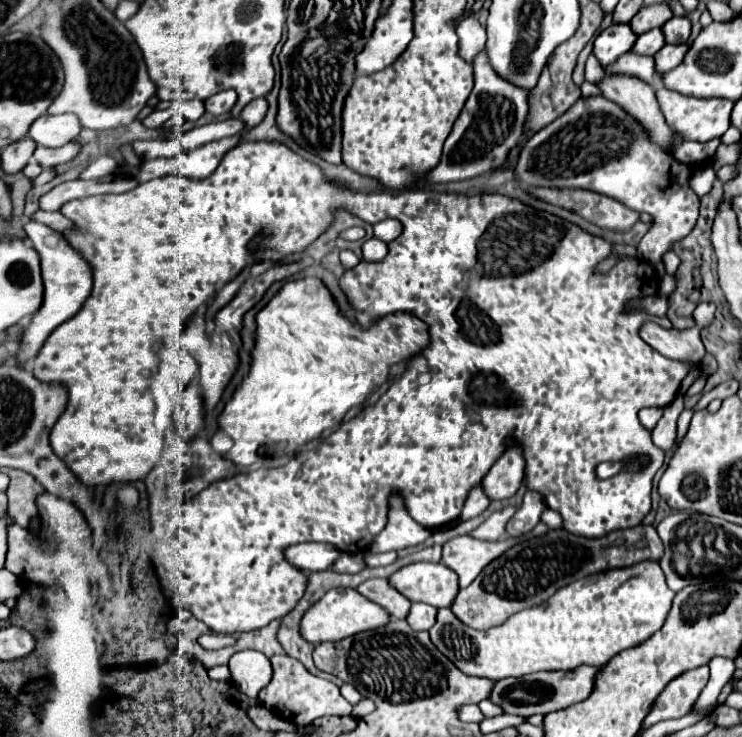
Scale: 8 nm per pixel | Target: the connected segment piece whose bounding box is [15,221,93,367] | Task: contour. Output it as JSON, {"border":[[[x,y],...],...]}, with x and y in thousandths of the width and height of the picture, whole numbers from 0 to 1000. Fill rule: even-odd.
{"border":[[[36,303],[34,305],[36,322],[42,324],[44,335],[50,338],[53,349],[55,349],[55,370],[58,370],[58,414],[55,419],[44,427],[44,433],[39,436],[36,444],[31,444],[31,457],[28,457],[28,468],[23,474],[20,482],[20,493],[28,498],[36,498],[36,490],[44,490],[53,479],[53,474],[58,471],[61,460],[69,455],[69,449],[74,444],[80,444],[82,438],[88,438],[90,433],[96,433],[106,417],[115,411],[115,406],[123,398],[123,387],[125,387],[125,370],[120,357],[96,335],[93,330],[85,324],[82,316],[66,311],[58,303]]]}

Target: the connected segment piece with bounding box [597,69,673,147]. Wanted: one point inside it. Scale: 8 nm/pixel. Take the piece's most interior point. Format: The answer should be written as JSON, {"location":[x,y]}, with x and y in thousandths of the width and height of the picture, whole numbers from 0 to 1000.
{"location":[857,130]}

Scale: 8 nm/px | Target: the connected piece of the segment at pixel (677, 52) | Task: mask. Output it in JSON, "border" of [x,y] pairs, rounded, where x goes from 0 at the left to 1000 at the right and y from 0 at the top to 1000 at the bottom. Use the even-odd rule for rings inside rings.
{"border":[[[918,58],[918,61],[896,61],[885,75],[883,75],[883,85],[885,85],[885,99],[896,99],[896,96],[904,96],[907,91],[912,91],[923,72],[929,69],[929,61],[926,58]]]}

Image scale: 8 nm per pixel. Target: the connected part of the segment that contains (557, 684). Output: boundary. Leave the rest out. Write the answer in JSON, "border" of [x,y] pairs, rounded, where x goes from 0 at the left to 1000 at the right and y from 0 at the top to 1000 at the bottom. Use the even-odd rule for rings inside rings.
{"border":[[[780,902],[778,908],[770,908],[770,910],[724,910],[724,913],[708,916],[708,932],[705,932],[705,919],[683,919],[670,924],[659,948],[667,957],[675,957],[681,967],[689,967],[689,970],[705,970],[705,973],[713,973],[721,967],[737,970],[743,965],[753,965],[791,948],[799,938],[802,916],[807,910],[810,905],[796,905],[796,902]]]}

